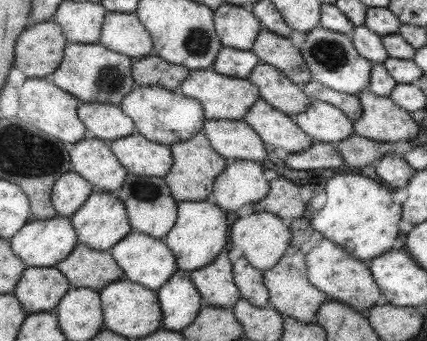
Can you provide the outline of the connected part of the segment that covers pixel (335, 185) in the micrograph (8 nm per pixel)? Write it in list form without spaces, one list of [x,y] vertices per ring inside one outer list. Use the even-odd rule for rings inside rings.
[[[336,174],[324,186],[326,204],[312,215],[313,230],[362,261],[388,252],[398,234],[401,210],[400,204],[392,202],[386,186],[360,174]]]

